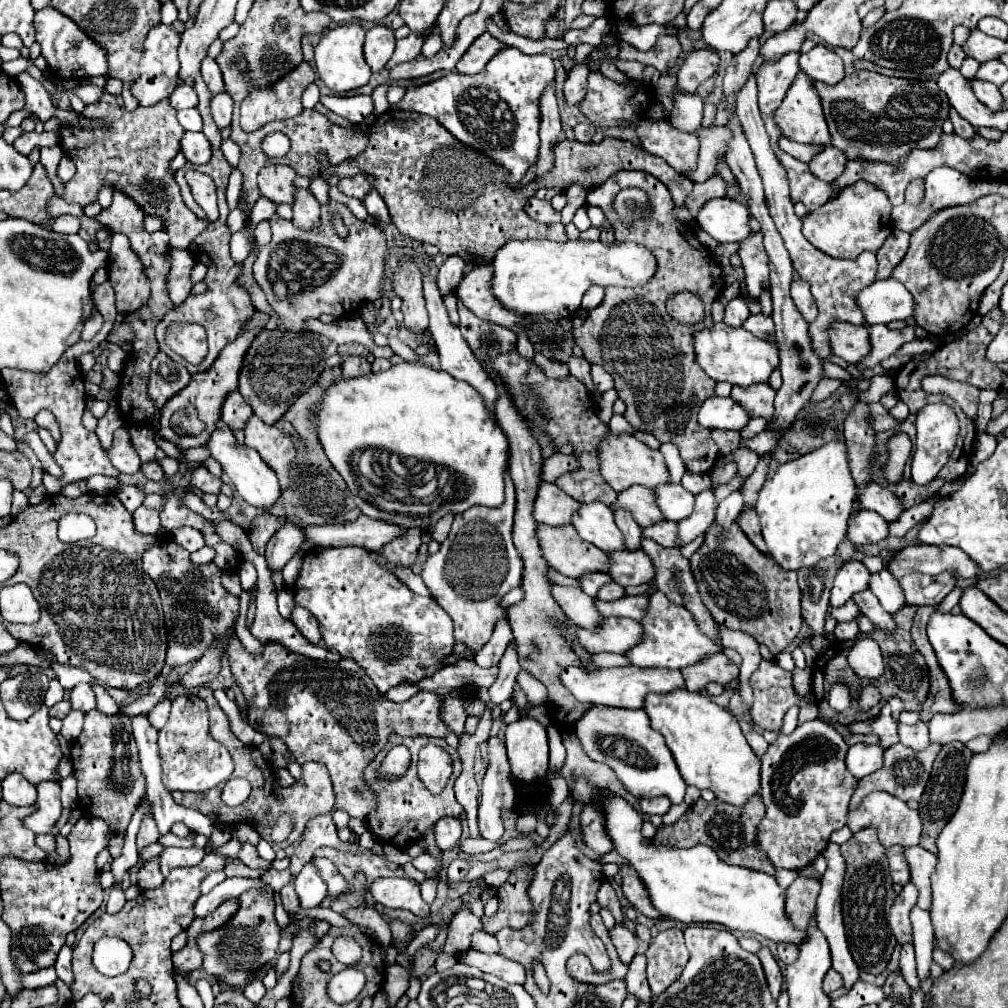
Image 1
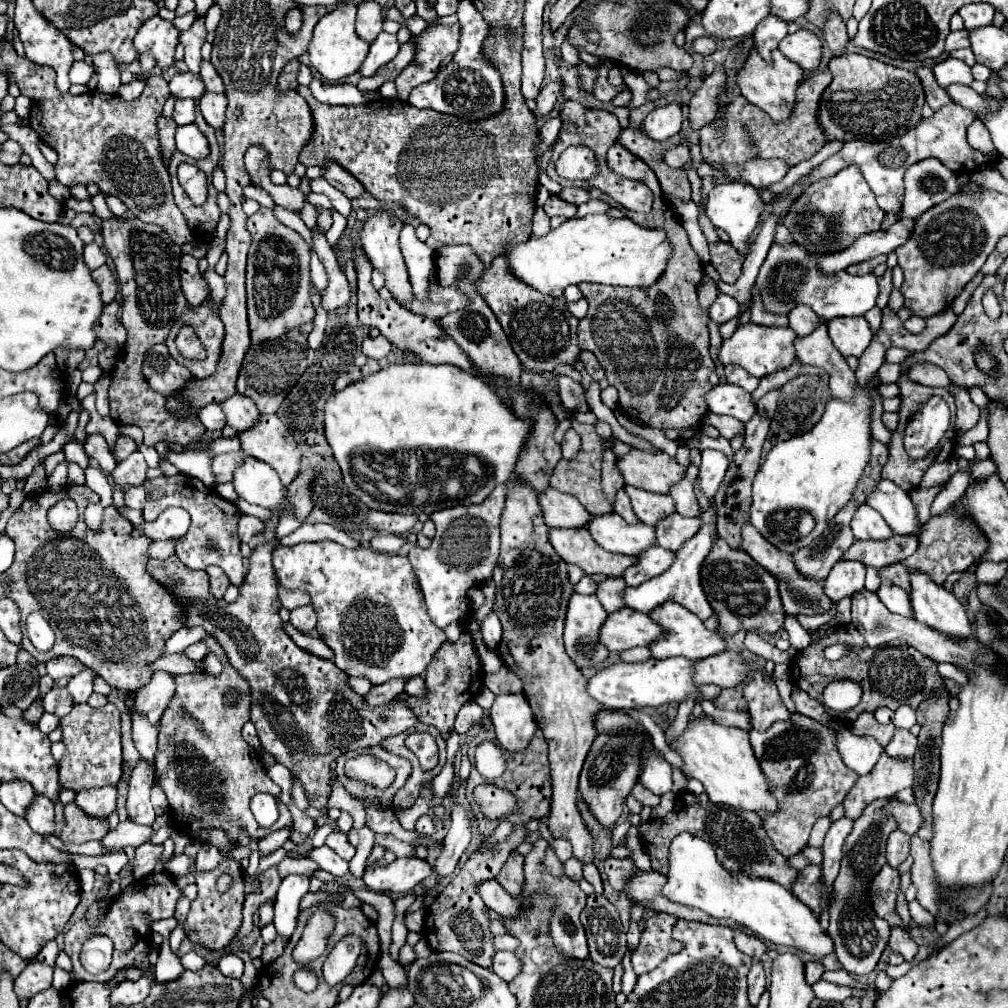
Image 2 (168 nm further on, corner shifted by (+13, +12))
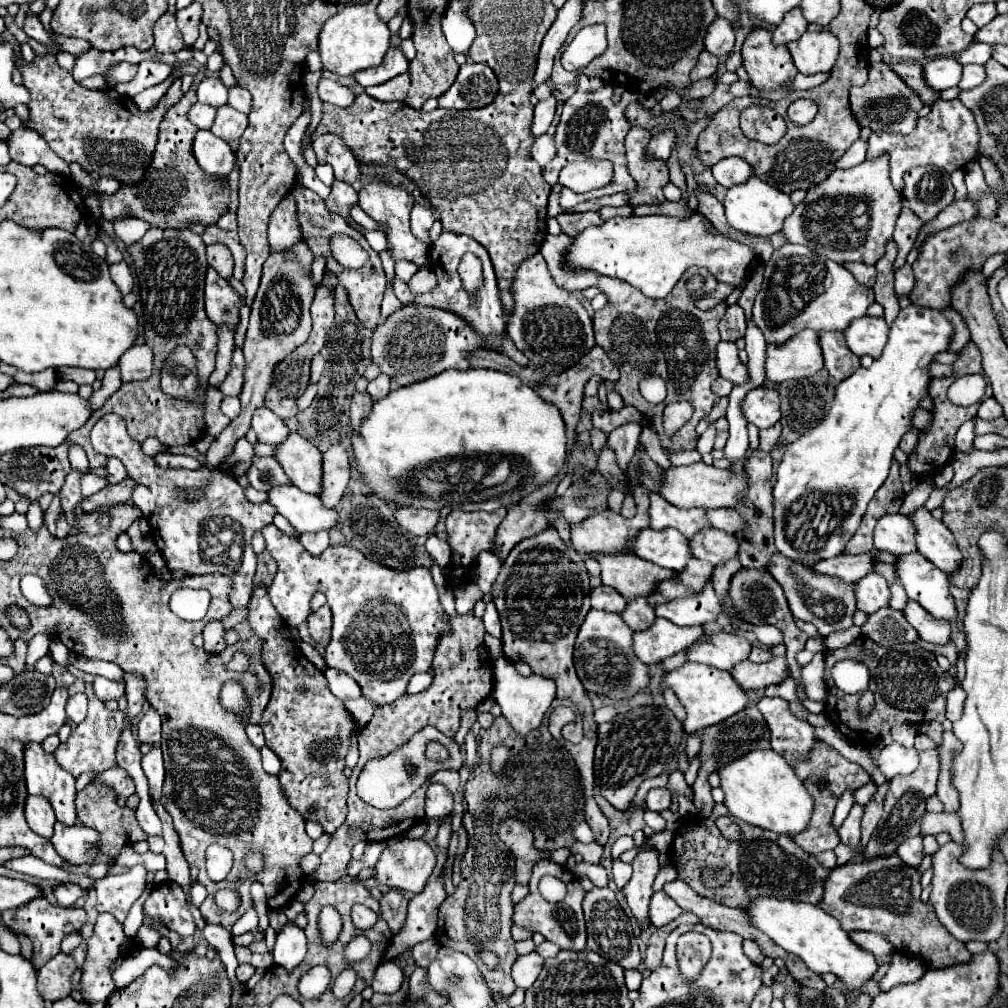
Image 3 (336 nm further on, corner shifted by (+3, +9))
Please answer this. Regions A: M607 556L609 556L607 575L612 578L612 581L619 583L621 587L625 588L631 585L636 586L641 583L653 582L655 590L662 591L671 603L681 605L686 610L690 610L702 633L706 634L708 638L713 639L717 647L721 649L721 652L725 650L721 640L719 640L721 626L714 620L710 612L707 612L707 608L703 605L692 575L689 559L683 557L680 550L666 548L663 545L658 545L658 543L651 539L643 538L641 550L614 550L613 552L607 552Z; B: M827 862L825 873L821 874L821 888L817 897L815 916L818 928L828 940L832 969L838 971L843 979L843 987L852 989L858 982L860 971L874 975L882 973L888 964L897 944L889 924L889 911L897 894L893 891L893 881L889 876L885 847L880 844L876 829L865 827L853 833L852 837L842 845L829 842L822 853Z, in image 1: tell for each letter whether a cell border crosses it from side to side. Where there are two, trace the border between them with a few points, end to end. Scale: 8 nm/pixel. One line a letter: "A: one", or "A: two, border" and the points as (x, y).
A: two, border (640, 550), (652, 561), (655, 570), (653, 581)
B: two, border (839, 845), (841, 857), (845, 865), (840, 889), (842, 922), (849, 953), (861, 969)

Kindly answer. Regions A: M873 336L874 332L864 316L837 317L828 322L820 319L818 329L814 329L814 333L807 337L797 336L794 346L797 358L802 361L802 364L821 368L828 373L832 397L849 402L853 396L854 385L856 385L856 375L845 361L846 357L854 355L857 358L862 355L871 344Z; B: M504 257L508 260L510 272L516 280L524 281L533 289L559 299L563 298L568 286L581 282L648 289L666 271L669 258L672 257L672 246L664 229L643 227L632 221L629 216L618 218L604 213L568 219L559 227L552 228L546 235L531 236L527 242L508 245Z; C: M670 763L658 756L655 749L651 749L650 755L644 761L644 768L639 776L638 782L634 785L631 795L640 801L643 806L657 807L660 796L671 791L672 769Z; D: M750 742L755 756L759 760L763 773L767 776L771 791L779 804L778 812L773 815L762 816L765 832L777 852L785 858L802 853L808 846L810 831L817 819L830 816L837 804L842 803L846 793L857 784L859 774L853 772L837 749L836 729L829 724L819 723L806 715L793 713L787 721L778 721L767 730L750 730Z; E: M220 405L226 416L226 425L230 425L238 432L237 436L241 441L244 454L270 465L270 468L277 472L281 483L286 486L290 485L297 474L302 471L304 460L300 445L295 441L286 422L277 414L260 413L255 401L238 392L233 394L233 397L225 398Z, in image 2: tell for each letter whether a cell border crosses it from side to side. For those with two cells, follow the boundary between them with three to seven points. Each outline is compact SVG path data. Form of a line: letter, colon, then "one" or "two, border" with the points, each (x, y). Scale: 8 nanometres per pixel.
A: two, border (828, 322), (827, 334), (830, 341), (845, 357)
B: one
C: two, border (637, 782), (640, 782), (659, 796)
D: one
E: two, border (262, 414), (252, 427), (238, 433)

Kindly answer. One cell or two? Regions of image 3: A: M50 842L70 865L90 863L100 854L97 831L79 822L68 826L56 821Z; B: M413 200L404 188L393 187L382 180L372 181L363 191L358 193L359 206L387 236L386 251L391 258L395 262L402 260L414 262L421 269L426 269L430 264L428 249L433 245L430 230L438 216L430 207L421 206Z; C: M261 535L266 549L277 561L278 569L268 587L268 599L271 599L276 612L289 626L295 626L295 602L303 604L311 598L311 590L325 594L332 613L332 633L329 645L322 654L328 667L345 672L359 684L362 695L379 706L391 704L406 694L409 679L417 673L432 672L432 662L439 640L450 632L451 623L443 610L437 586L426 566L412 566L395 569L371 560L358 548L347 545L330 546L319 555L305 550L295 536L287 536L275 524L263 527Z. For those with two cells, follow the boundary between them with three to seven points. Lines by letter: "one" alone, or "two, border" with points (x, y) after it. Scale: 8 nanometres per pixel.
A: one
B: two, border (415, 203), (410, 209), (410, 232), (427, 249)
C: one

